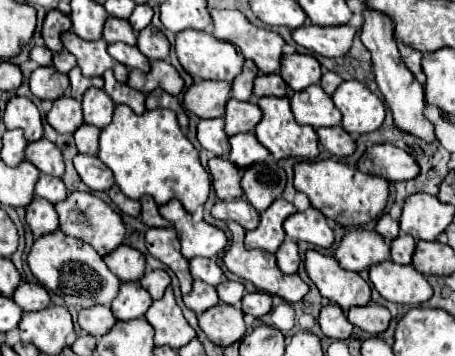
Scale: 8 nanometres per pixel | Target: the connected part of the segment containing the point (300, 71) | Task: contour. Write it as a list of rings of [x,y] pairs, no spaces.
[[[305,53],[285,55],[281,63],[281,77],[293,91],[303,91],[309,85],[319,83],[321,65],[313,55]]]

